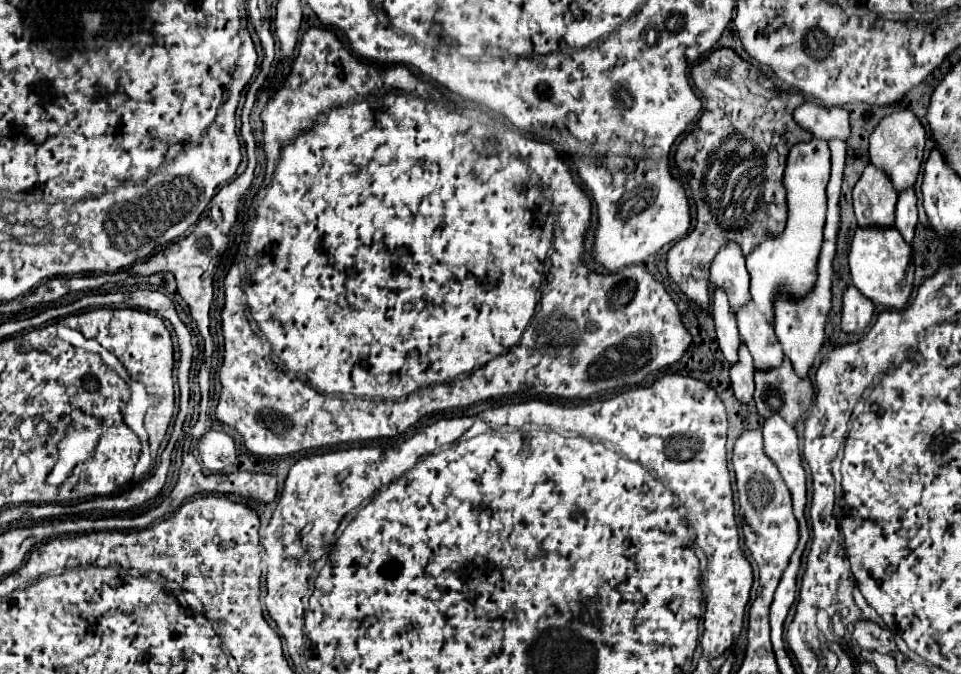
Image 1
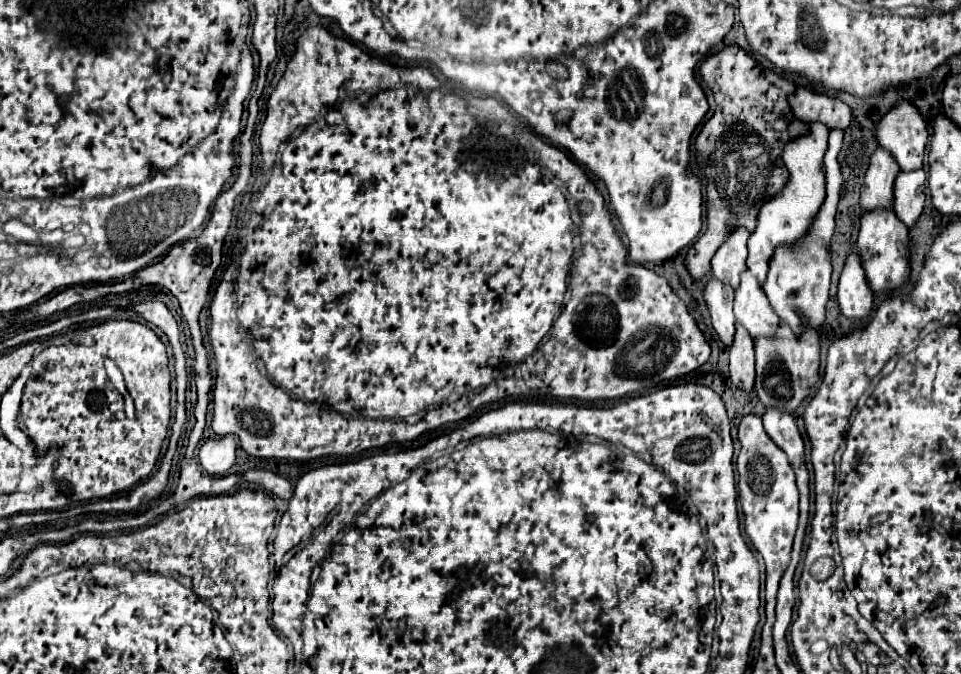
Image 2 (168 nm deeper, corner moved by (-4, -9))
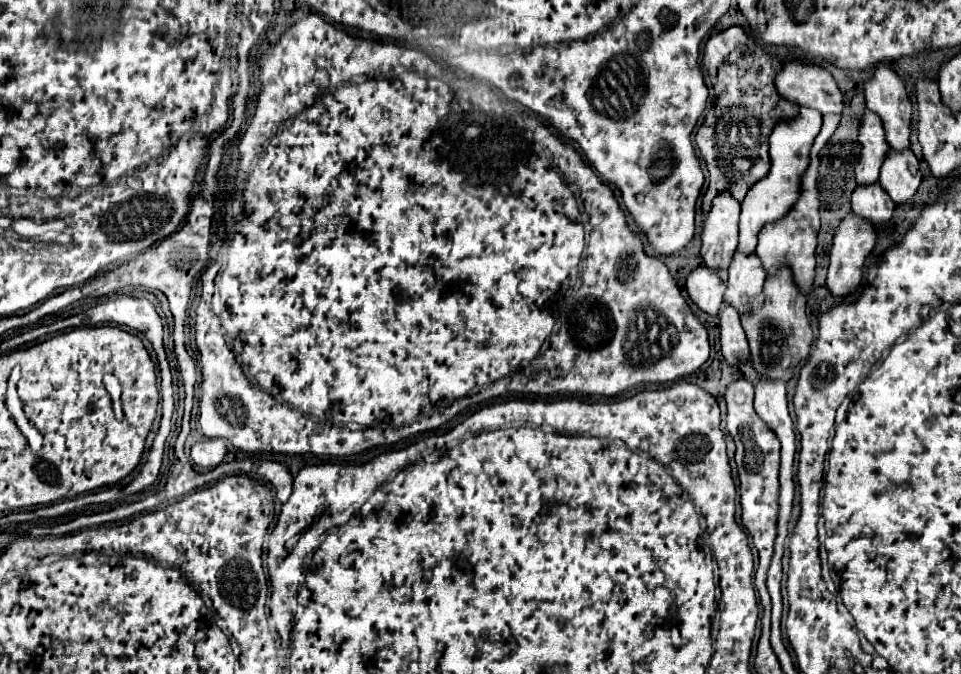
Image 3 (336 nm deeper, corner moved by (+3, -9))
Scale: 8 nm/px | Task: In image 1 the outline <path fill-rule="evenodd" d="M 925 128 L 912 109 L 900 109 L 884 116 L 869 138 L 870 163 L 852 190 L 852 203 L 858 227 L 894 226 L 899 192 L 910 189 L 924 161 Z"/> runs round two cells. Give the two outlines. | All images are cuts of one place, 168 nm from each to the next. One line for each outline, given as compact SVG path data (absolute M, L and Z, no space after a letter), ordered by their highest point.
M900 109L884 116L873 129L869 138L870 163L883 170L892 180L892 185L898 192L910 189L917 180L917 174L924 161L925 128L912 109Z
M869 163L852 190L852 203L858 227L894 226L899 192L887 173Z

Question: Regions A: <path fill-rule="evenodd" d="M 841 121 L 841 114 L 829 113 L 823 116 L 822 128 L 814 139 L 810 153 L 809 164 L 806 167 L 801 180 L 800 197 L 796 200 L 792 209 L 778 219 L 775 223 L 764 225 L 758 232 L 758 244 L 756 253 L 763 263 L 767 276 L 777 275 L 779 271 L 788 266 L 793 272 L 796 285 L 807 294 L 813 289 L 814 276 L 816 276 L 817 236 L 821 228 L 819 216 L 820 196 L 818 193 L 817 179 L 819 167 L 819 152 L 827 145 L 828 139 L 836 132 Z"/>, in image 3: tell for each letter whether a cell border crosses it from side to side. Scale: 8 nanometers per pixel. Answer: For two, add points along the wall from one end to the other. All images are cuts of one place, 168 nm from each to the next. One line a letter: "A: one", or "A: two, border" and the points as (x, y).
A: one

